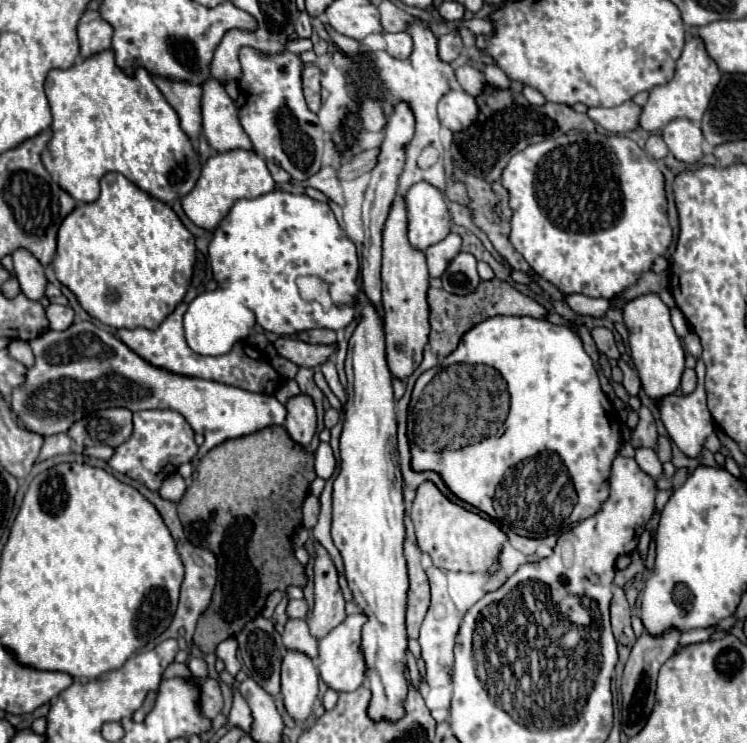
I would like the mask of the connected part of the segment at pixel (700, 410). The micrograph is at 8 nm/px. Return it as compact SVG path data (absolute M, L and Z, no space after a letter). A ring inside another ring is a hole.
M702 359L697 360L695 371L697 373L697 387L691 393L691 395L669 395L665 397L661 403L659 403L659 413L661 413L661 419L673 439L673 443L681 449L683 455L691 457L691 459L697 459L701 457L703 453L703 443L705 439L713 433L713 417L707 409L706 391L705 391L705 375L706 367Z

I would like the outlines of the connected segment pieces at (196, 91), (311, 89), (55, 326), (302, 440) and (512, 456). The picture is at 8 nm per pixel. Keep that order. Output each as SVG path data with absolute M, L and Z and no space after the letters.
M153 77L153 81L169 105L177 111L181 129L189 135L191 141L197 141L201 133L201 87L173 85L173 81L157 81L157 77Z
M305 65L303 67L303 93L305 93L305 99L307 99L307 105L313 113L319 111L321 107L321 85L319 85L319 77L321 77L321 71L317 65Z
M49 305L45 315L47 315L51 331L65 331L67 327L73 325L73 319L75 319L73 309L65 305Z
M307 395L293 397L285 407L287 407L287 419L283 425L285 431L295 443L307 447L315 435L315 407L311 397Z
M489 317L469 329L457 349L443 361L443 365L469 363L487 365L501 373L507 381L511 395L511 405L501 433L487 437L475 445L467 445L457 451L431 453L423 451L413 443L415 417L413 409L423 393L423 389L439 373L434 367L417 379L409 404L407 417L407 437L411 447L411 467L413 471L437 471L449 491L461 501L473 505L475 509L493 517L501 527L523 535L523 537L549 537L559 535L571 525L595 515L609 497L609 471L621 447L621 423L613 411L611 401L601 389L593 361L583 349L581 339L563 325L553 325L547 319L535 317Z

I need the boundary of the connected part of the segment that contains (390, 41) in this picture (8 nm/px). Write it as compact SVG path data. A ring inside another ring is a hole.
M385 33L387 53L397 59L405 59L413 51L413 39L409 33Z

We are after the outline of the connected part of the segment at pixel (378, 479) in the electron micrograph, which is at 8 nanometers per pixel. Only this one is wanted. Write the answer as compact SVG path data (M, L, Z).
M367 303L361 311L361 325L357 325L345 361L347 373L347 409L341 433L341 471L333 483L333 527L331 537L339 549L345 565L347 585L353 593L353 601L367 615L367 623L361 629L361 653L365 659L367 687L371 689L371 701L367 707L367 717L375 723L379 721L399 721L405 717L405 697L409 691L407 679L407 629L405 629L405 609L409 593L409 577L403 557L403 481L397 457L397 423L395 423L395 401L391 387L391 373L385 361L385 339L383 323L377 317L377 309Z

